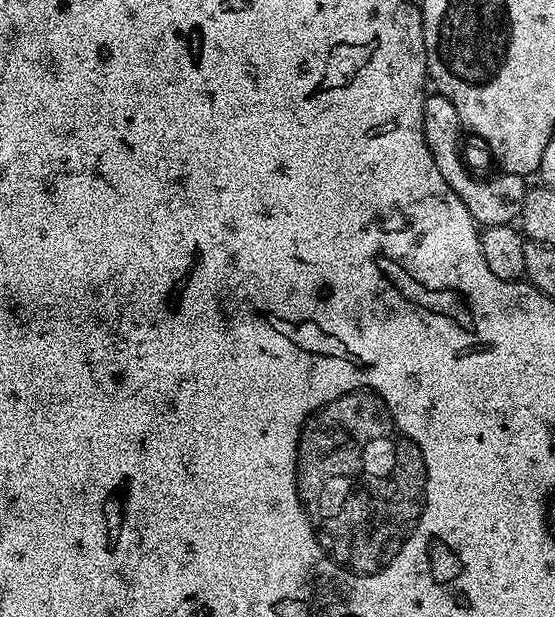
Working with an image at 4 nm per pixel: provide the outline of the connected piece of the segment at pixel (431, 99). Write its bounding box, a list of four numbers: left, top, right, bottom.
[423,92,527,227]

